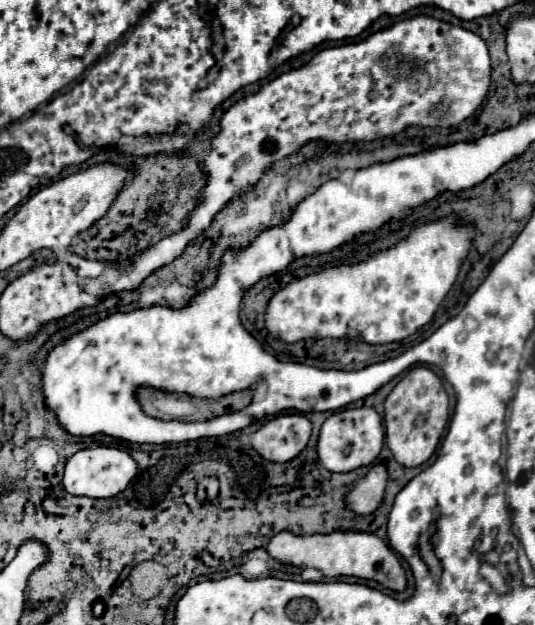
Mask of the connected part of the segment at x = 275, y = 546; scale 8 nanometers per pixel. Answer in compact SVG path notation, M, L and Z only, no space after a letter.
M289 530L277 532L269 544L267 552L281 564L297 566L297 568L315 568L325 576L355 576L365 580L375 580L391 590L405 590L407 578L401 568L397 556L389 550L389 546L367 532L331 532L331 534L305 534L297 536Z

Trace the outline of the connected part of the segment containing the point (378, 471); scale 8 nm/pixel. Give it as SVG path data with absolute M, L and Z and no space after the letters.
M383 464L373 466L365 476L357 480L357 486L345 494L345 508L353 514L373 514L385 496L387 468Z

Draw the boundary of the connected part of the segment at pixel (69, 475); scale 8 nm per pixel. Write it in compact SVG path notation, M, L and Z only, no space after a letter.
M97 446L97 448L79 450L67 460L65 474L63 474L63 486L69 494L75 494L75 496L111 498L111 496L123 492L135 474L137 474L137 464L127 452L123 452L119 448Z

